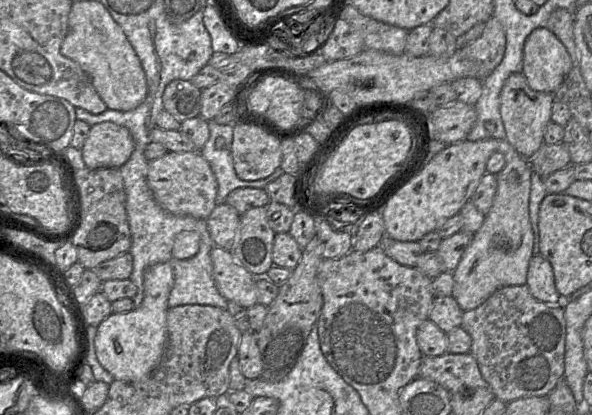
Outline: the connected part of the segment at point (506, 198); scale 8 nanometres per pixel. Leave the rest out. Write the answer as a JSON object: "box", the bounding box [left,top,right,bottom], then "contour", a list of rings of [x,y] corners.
{"box":[452,143,534,311],"contour":[[[503,143],[498,152],[505,156],[506,164],[496,174],[497,191],[493,204],[452,272],[452,296],[462,311],[477,308],[502,287],[526,284],[533,256],[534,237],[529,217],[532,167],[511,145]]]}

